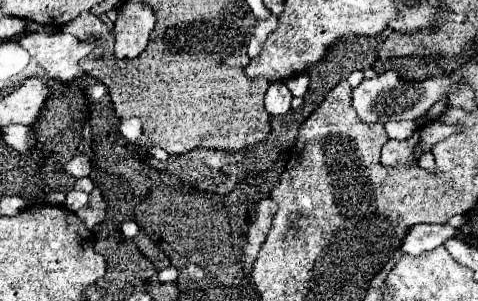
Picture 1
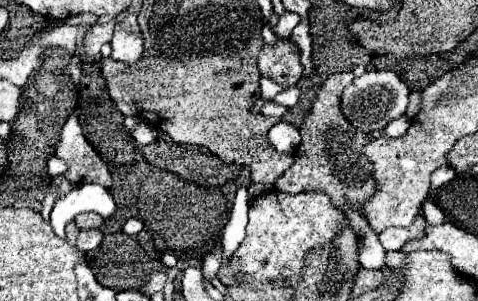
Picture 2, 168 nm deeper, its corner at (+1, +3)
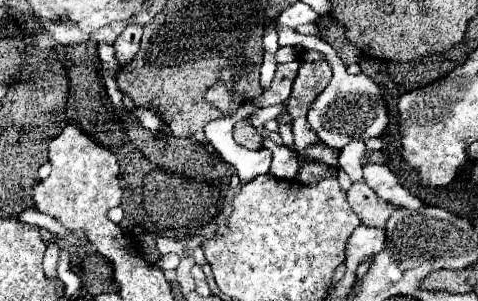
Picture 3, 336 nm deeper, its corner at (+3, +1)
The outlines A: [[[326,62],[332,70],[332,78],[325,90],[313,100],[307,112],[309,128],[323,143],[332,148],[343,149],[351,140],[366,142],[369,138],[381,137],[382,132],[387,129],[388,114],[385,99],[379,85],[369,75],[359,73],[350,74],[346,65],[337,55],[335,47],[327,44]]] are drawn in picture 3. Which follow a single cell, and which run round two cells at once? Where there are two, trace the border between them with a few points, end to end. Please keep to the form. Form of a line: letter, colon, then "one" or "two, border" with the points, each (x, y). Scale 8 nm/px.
A: one

